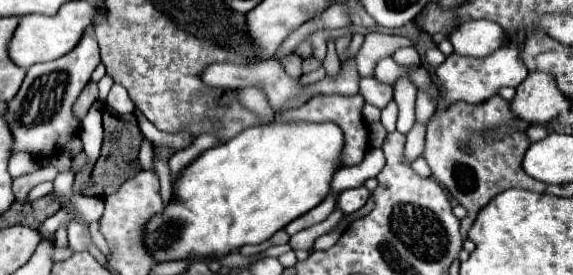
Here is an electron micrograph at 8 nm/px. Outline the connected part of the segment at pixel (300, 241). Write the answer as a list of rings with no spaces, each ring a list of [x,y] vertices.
[[[335,208],[335,210],[333,210],[333,214],[331,214],[327,220],[323,220],[323,222],[315,224],[315,226],[311,226],[311,228],[305,228],[305,230],[301,230],[301,232],[297,232],[297,234],[293,234],[293,236],[291,236],[291,240],[289,240],[291,248],[293,248],[293,250],[297,250],[297,248],[311,250],[313,242],[315,242],[319,236],[327,234],[331,228],[335,228],[335,226],[339,224],[339,220],[341,220],[341,218],[343,218],[341,210],[339,210],[339,208]]]

